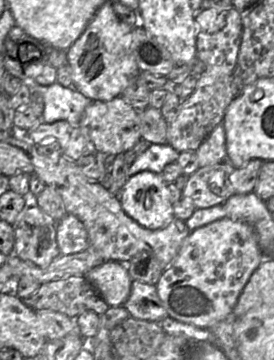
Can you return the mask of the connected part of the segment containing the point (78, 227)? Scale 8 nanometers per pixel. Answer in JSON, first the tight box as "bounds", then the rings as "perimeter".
{"bounds":[56,213,89,255],"perimeter":[[[68,213],[56,224],[56,239],[62,255],[80,253],[89,247],[85,226],[76,216]]]}

